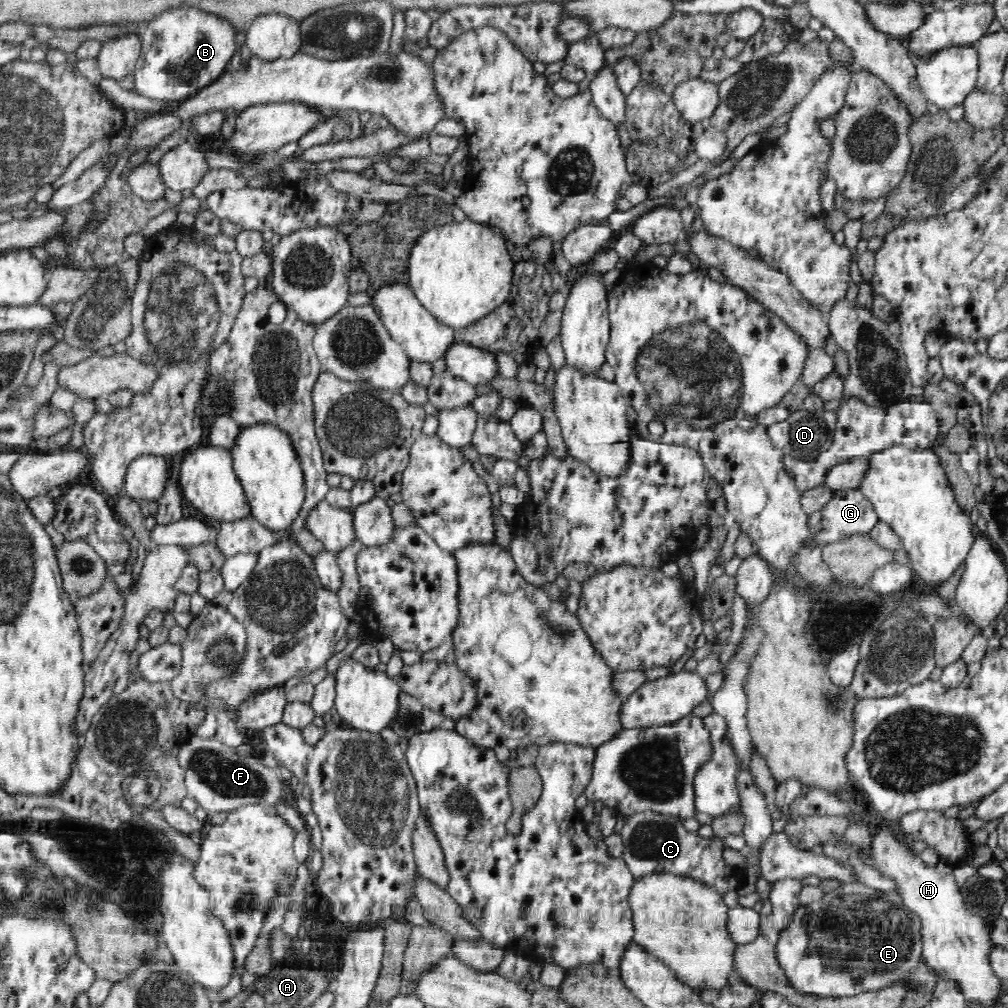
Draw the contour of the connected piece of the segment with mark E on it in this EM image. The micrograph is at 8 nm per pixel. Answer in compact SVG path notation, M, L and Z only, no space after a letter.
M854 880L841 882L837 889L815 901L813 907L800 905L792 922L780 932L776 953L794 988L820 996L845 997L882 990L905 980L924 962L922 946L922 919L906 907L900 893L892 896Z

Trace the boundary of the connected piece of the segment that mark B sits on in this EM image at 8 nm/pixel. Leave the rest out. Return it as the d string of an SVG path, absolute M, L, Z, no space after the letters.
M174 8L146 23L140 36L141 55L135 64L135 92L154 100L184 101L199 89L214 82L228 71L232 56L240 50L242 35L226 20L218 16L206 16L194 8Z

